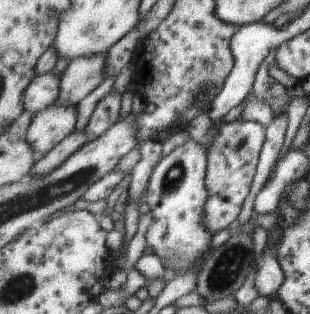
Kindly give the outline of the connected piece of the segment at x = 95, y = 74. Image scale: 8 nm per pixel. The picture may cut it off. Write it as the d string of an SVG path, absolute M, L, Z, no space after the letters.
M108 54L71 61L62 74L60 99L56 105L79 105L106 81Z

